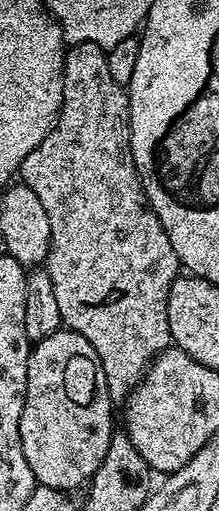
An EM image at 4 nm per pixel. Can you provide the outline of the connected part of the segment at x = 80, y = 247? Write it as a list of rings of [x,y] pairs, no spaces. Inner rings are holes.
[[[75,43],[67,50],[64,61],[64,93],[58,120],[48,133],[48,137],[44,137],[44,141],[40,141],[40,145],[36,145],[36,149],[32,149],[32,153],[28,153],[28,157],[24,157],[20,168],[20,179],[28,189],[32,189],[36,193],[36,197],[40,197],[40,205],[44,205],[44,213],[48,213],[50,248],[46,254],[44,270],[51,278],[62,322],[69,330],[80,333],[80,337],[84,337],[84,341],[88,341],[88,345],[92,345],[92,349],[96,349],[98,360],[110,386],[110,397],[115,401],[122,401],[141,383],[155,357],[171,346],[172,340],[168,329],[168,289],[180,274],[180,264],[176,257],[176,249],[172,249],[172,241],[168,241],[168,233],[164,229],[164,225],[160,225],[142,188],[130,144],[130,97],[123,84],[112,81],[106,52],[107,48],[95,43]]]

